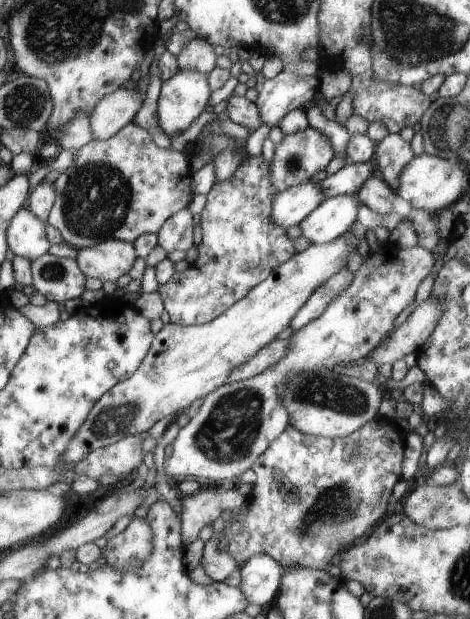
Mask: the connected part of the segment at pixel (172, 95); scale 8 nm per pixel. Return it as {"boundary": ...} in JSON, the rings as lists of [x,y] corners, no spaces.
{"boundary":[[[178,69],[160,87],[156,107],[159,129],[169,139],[179,135],[204,110],[209,93],[206,75],[194,69]]]}

